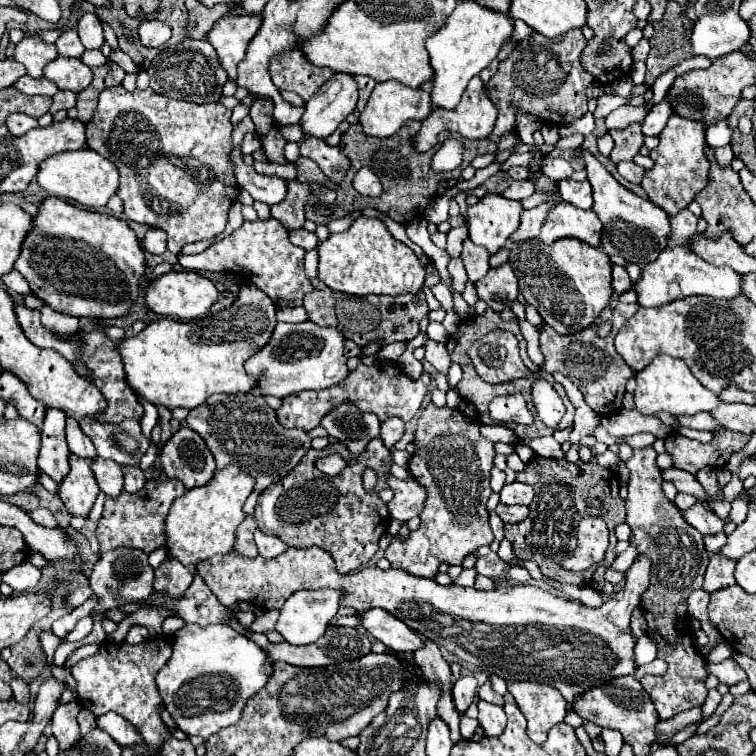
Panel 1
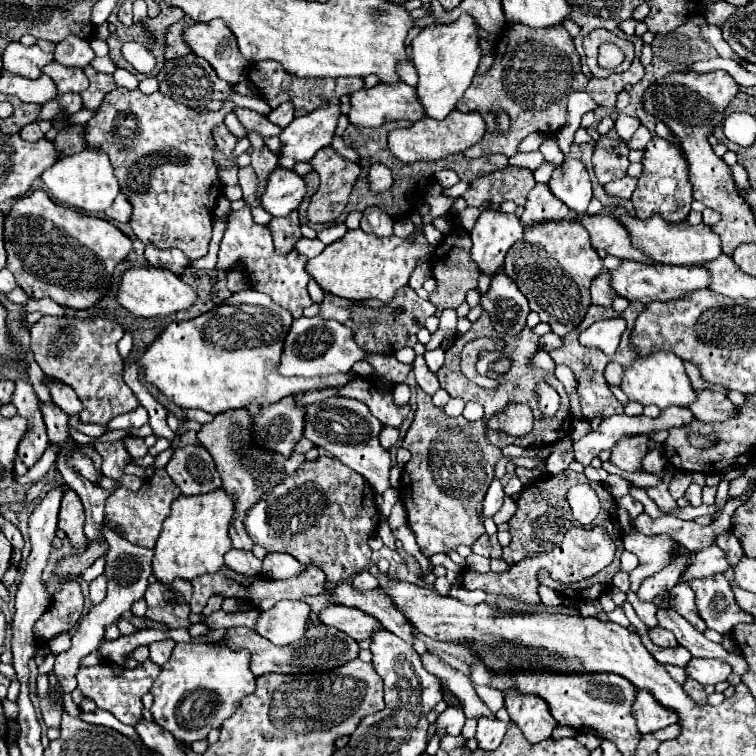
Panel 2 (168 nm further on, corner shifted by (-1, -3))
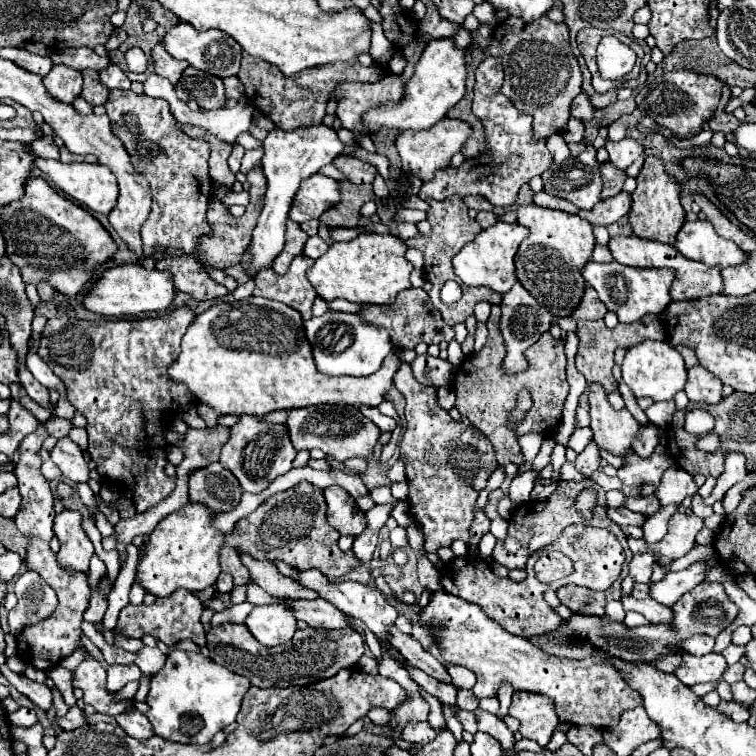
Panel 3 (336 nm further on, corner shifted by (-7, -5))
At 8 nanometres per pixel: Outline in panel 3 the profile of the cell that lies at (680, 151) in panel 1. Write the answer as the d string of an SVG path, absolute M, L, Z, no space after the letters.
M649 155L637 177L637 189L633 193L633 205L629 213L633 235L641 239L653 239L659 243L675 243L675 235L685 223L685 209L681 205L681 183L667 175L665 163L659 157Z

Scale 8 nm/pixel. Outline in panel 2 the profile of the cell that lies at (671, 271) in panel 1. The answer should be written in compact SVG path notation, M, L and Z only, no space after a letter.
M623 261L617 269L607 271L611 275L611 289L627 301L641 301L643 305L653 301L669 301L681 297L691 289L705 289L711 277L703 267L679 267L679 265L639 265L635 261Z

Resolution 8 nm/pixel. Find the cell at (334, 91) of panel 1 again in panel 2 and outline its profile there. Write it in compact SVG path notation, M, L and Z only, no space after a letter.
M323 105L315 109L315 113L295 117L279 133L281 149L277 153L277 165L283 169L293 169L295 163L309 163L319 149L329 147L339 115L339 105Z

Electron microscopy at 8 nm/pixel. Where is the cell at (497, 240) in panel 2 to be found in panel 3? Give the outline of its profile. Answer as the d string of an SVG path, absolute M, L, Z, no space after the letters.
M497 221L495 225L483 229L471 243L467 243L455 257L453 257L453 267L455 275L469 287L485 285L497 293L505 293L513 287L517 281L515 277L515 265L513 257L519 249L519 243L529 235L529 229L519 225L519 223L505 223Z

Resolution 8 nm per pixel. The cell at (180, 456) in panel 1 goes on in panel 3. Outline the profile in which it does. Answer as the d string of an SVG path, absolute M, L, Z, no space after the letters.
M219 461L189 475L189 499L205 503L213 511L231 511L239 503L241 495L241 485L225 467L221 467Z

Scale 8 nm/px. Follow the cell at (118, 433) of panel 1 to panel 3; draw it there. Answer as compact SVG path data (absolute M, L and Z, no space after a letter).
M27 353L27 367L29 367L29 371L33 373L33 377L35 377L41 385L45 385L49 391L57 391L59 395L67 395L65 383L49 369L49 365L47 365L43 359L39 359L37 353Z

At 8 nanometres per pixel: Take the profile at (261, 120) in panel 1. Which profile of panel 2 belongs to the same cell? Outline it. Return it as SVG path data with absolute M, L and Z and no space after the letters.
M249 133L247 139L251 141L251 167L257 175L257 203L261 205L261 195L265 193L267 189L267 179L269 179L269 173L275 169L275 161L277 161L277 155L273 151L269 151L265 145L263 145L263 137L257 135L257 133Z

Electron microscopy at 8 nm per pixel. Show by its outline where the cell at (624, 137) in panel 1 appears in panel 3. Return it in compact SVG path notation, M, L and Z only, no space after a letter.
M609 161L601 163L599 171L601 171L601 177L603 177L603 193L601 193L601 197L607 199L607 197L617 195L623 189L623 181L627 179L627 173L617 171L617 167L613 167Z

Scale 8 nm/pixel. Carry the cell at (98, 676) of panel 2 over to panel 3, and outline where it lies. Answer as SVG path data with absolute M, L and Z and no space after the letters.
M87 657L73 675L73 687L79 687L85 695L83 701L87 705L93 705L97 713L105 715L121 715L121 711L131 711L135 709L133 699L117 699L115 693L107 691L107 673L103 665L91 657Z

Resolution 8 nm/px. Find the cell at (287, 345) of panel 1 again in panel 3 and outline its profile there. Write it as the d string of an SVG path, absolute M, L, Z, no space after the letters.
M331 313L303 321L305 335L309 337L315 365L325 375L371 375L375 373L387 353L393 351L389 333L379 327L363 323L355 313Z

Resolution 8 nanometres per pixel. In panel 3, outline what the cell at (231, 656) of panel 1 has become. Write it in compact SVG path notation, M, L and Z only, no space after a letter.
M173 649L167 655L165 667L153 675L147 695L147 705L151 707L147 717L153 725L155 735L177 741L177 743L209 743L215 733L223 727L235 723L241 709L241 701L249 691L251 683L243 675L217 665L203 653L191 653L183 649Z

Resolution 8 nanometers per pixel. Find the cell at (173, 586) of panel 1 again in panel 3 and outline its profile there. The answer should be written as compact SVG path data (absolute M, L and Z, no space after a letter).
M175 591L173 595L161 599L157 597L153 605L127 605L121 609L119 623L115 631L125 633L127 637L141 639L145 633L153 635L155 639L161 639L165 645L173 645L183 639L191 639L197 645L205 645L205 629L201 623L201 613L203 613L203 603L197 599L195 593L191 591Z

